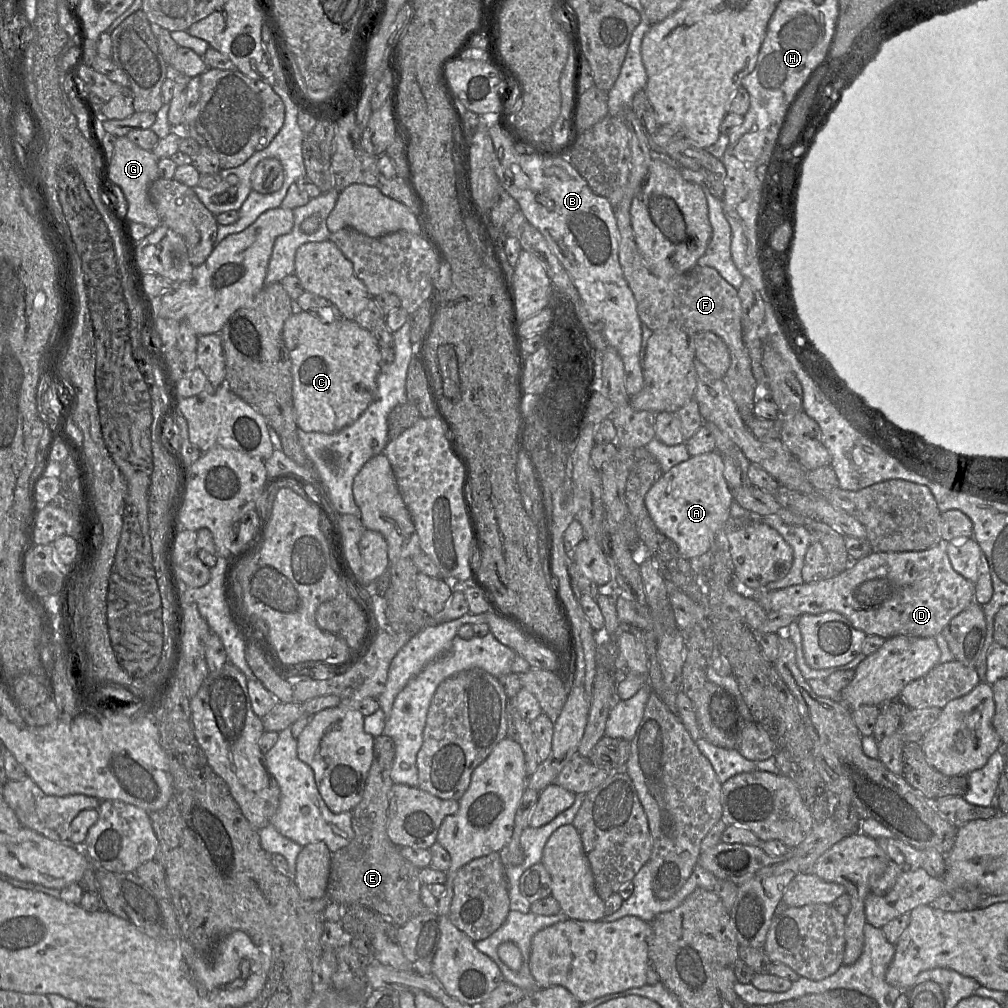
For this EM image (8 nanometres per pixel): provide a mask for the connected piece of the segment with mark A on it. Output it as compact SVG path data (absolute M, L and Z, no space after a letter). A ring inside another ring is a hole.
M717 451L690 456L688 460L663 473L644 498L647 512L656 528L676 544L678 554L682 558L690 560L707 553L714 547L715 540L728 531L731 525L730 506L734 500L723 472L722 455Z

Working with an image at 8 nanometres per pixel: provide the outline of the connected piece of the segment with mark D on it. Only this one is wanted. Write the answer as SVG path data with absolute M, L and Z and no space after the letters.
M940 540L940 542L937 543L935 546L922 551L906 551L906 552L873 551L866 557L860 560L853 561L847 569L845 569L843 572L836 576L821 579L810 583L803 582L802 584L793 585L777 590L761 590L760 592L758 592L756 600L766 612L778 611L780 613L789 614L794 617L794 621L796 621L796 619L803 614L822 614L824 612L834 611L847 618L855 629L862 631L865 635L879 636L884 639L900 635L908 637L935 637L936 635L941 633L943 627L947 624L947 622L951 618L953 618L955 615L961 612L970 603L974 602L972 583L963 578L952 568L952 564L945 550L945 543L947 542Z

